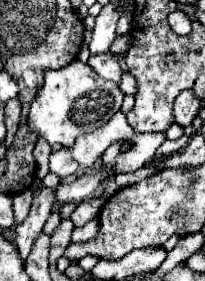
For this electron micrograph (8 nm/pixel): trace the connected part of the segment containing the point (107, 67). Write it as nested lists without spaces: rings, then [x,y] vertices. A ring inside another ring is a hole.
[[[101,54],[101,56],[91,56],[87,62],[103,80],[119,82],[121,80],[121,68],[117,60],[111,54]]]

